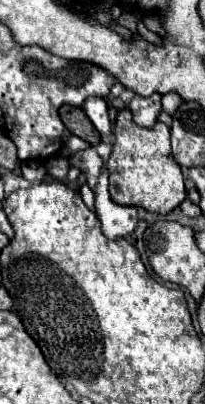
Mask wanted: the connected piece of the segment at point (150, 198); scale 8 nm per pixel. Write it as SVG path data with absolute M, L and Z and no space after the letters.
M120 110L114 124L114 144L106 168L110 172L110 196L118 204L168 214L186 200L184 176L170 152L170 128L162 122L158 122L154 130L144 130L134 124L130 110Z

